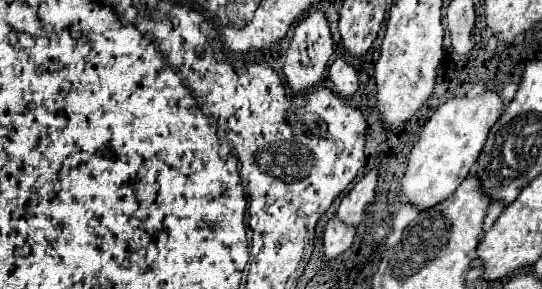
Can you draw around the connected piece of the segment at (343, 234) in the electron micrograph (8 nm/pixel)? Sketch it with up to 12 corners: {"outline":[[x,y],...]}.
{"outline":[[336,215],[324,227],[324,253],[338,257],[352,241],[356,229]]}

